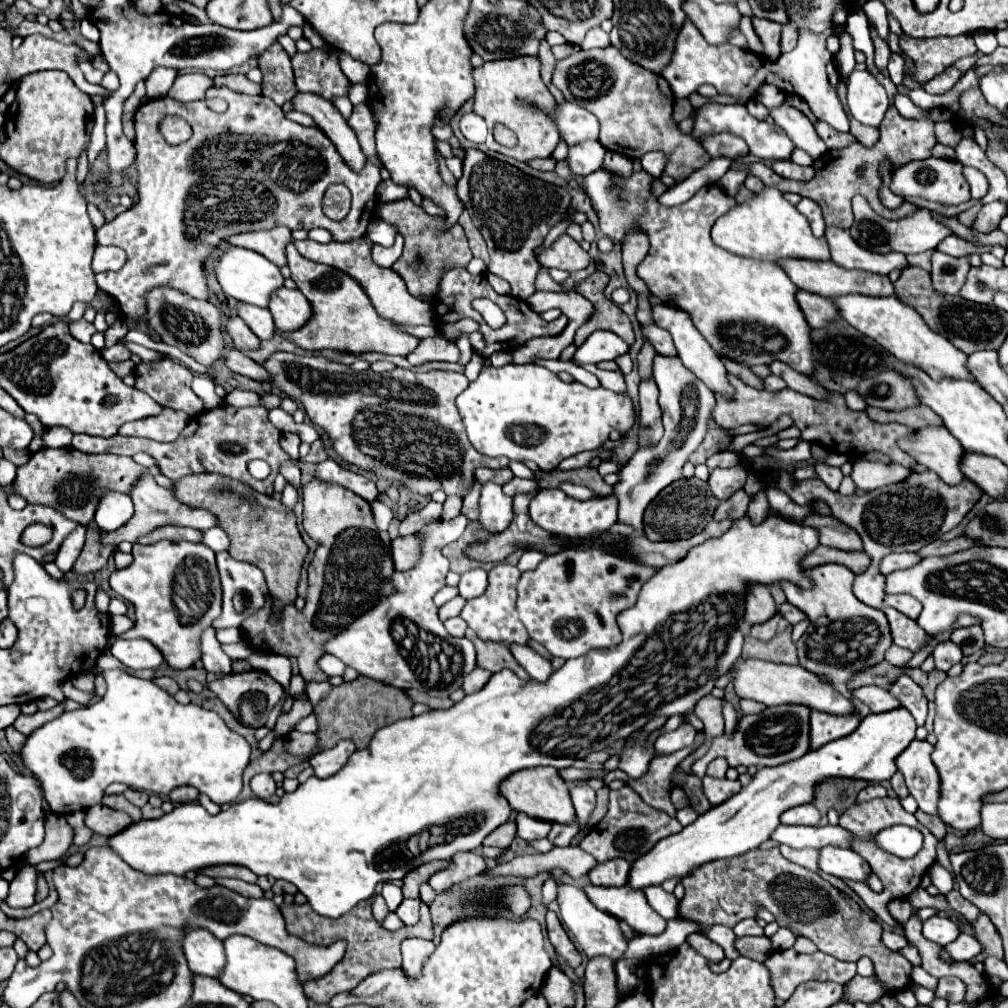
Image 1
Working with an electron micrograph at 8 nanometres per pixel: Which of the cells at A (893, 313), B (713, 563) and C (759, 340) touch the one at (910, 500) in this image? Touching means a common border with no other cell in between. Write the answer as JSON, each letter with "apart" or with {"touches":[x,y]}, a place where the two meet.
{"A":"apart","B":{"touches":[788,495]},"C":"apart"}

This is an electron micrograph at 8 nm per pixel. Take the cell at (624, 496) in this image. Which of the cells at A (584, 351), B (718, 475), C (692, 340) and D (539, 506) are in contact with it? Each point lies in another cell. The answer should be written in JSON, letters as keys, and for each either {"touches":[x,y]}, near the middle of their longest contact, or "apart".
{"A":"apart","B":"apart","C":{"touches":[694,374]},"D":{"touches":[618,505]}}

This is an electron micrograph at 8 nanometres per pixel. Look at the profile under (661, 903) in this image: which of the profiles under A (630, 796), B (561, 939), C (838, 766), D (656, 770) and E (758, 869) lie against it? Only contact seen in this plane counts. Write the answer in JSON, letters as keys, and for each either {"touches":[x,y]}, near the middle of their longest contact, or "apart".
{"A":"apart","B":"apart","C":{"touches":[650,886]},"D":"apart","E":{"touches":[677,908]}}

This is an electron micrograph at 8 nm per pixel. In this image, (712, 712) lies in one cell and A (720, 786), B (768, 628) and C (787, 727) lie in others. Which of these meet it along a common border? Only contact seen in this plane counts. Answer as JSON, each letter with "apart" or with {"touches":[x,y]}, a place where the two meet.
{"A":"apart","B":"apart","C":{"touches":[716,737]}}

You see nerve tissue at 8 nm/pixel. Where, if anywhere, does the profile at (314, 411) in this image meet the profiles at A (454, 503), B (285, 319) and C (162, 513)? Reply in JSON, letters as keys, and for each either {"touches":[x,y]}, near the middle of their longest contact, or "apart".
{"A":{"touches":[455,494]},"B":"apart","C":"apart"}

